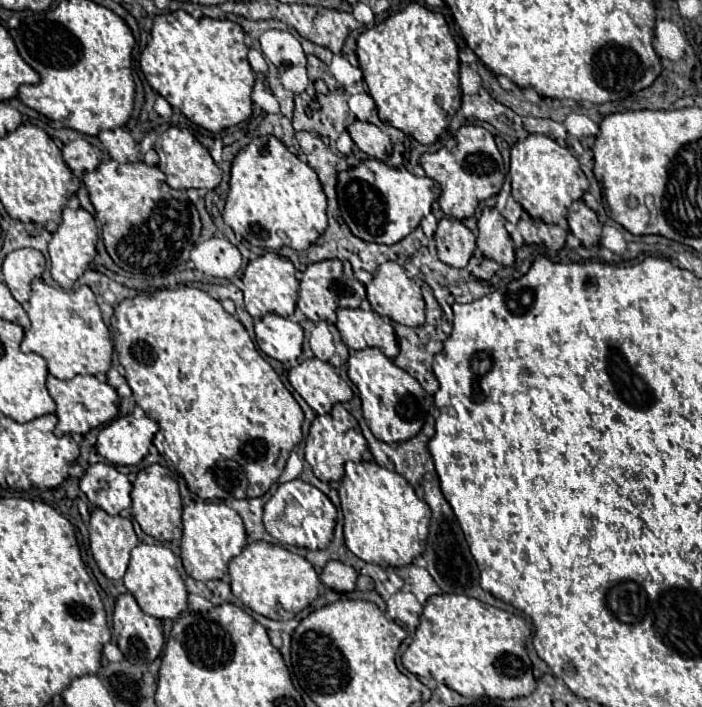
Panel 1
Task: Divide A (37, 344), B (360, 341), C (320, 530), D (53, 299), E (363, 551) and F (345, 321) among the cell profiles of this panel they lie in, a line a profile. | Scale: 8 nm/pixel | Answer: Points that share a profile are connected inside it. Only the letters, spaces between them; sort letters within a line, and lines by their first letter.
A D
B F
C
E

